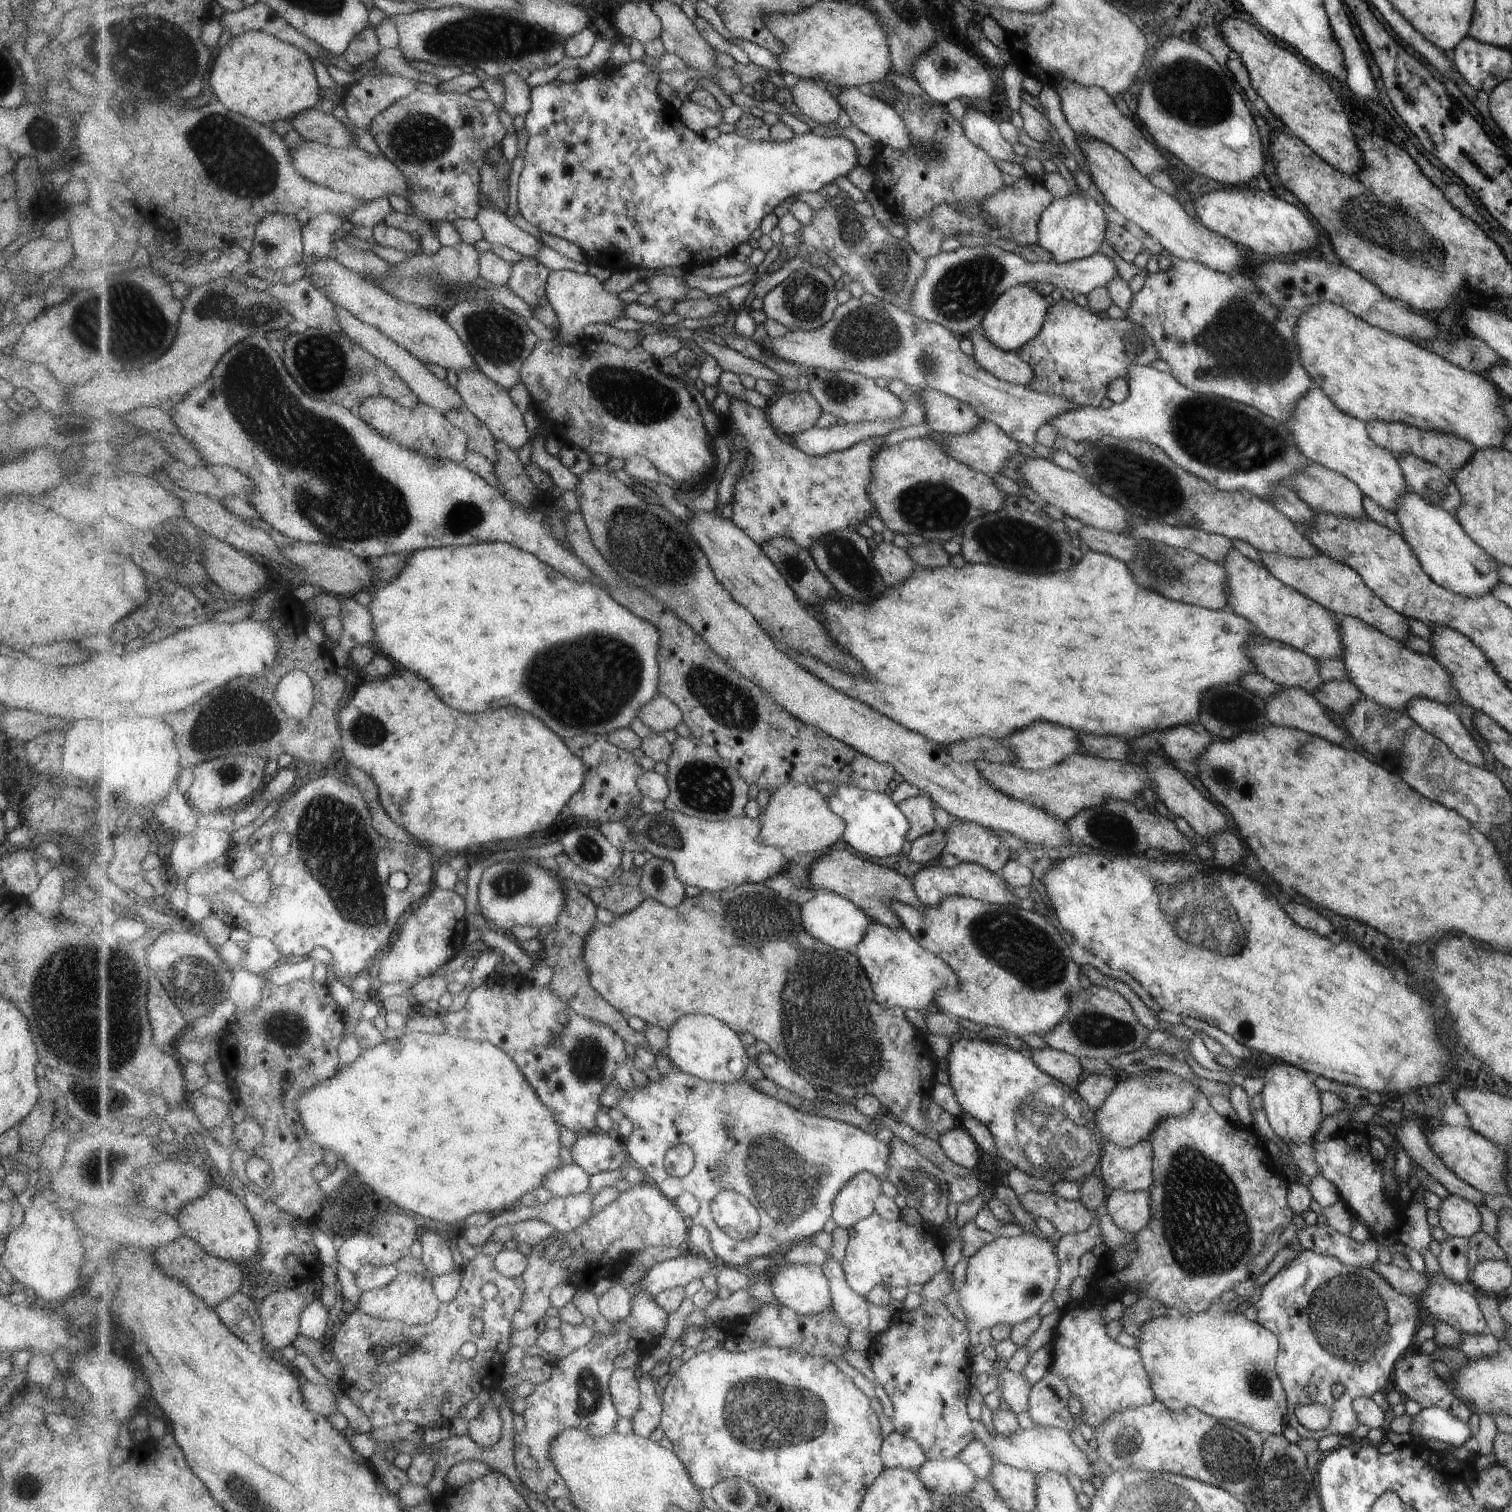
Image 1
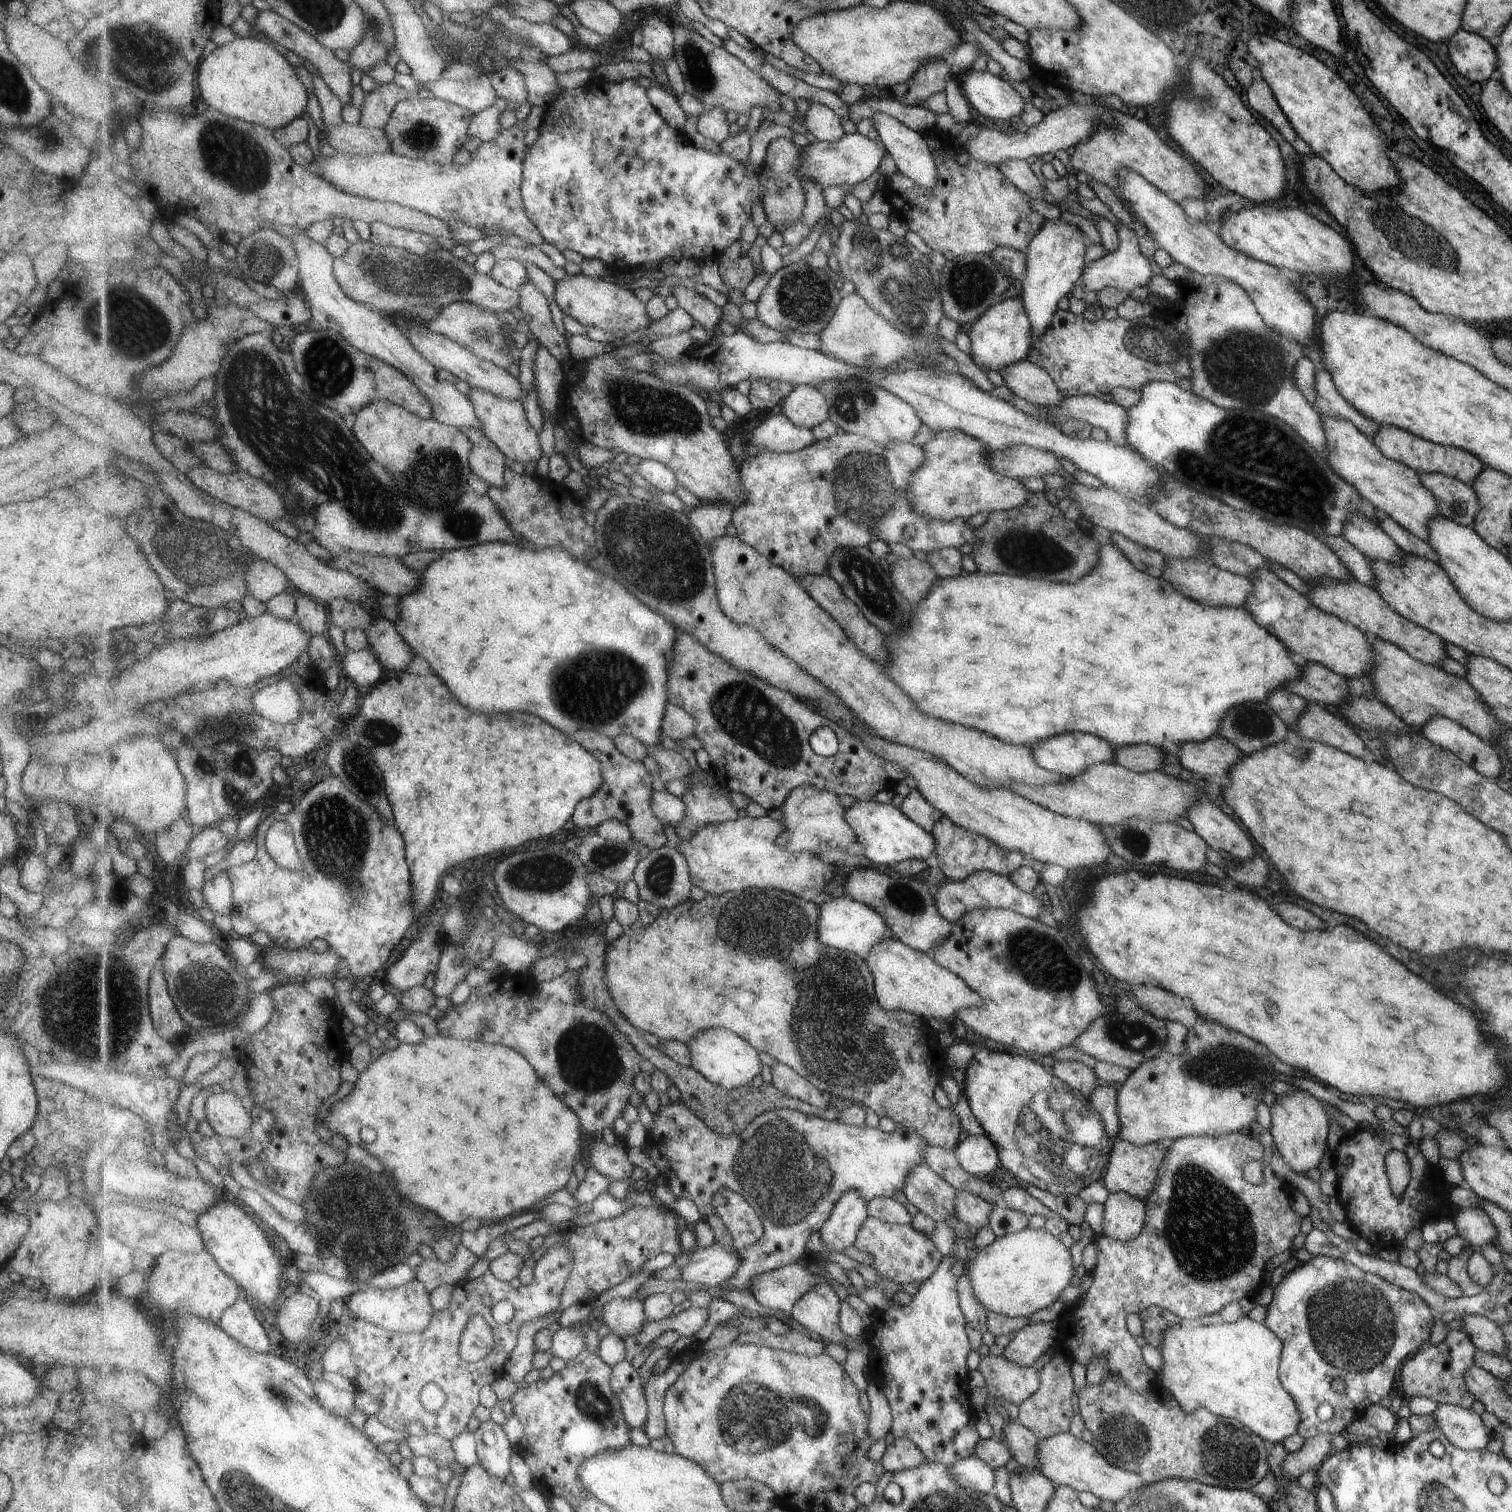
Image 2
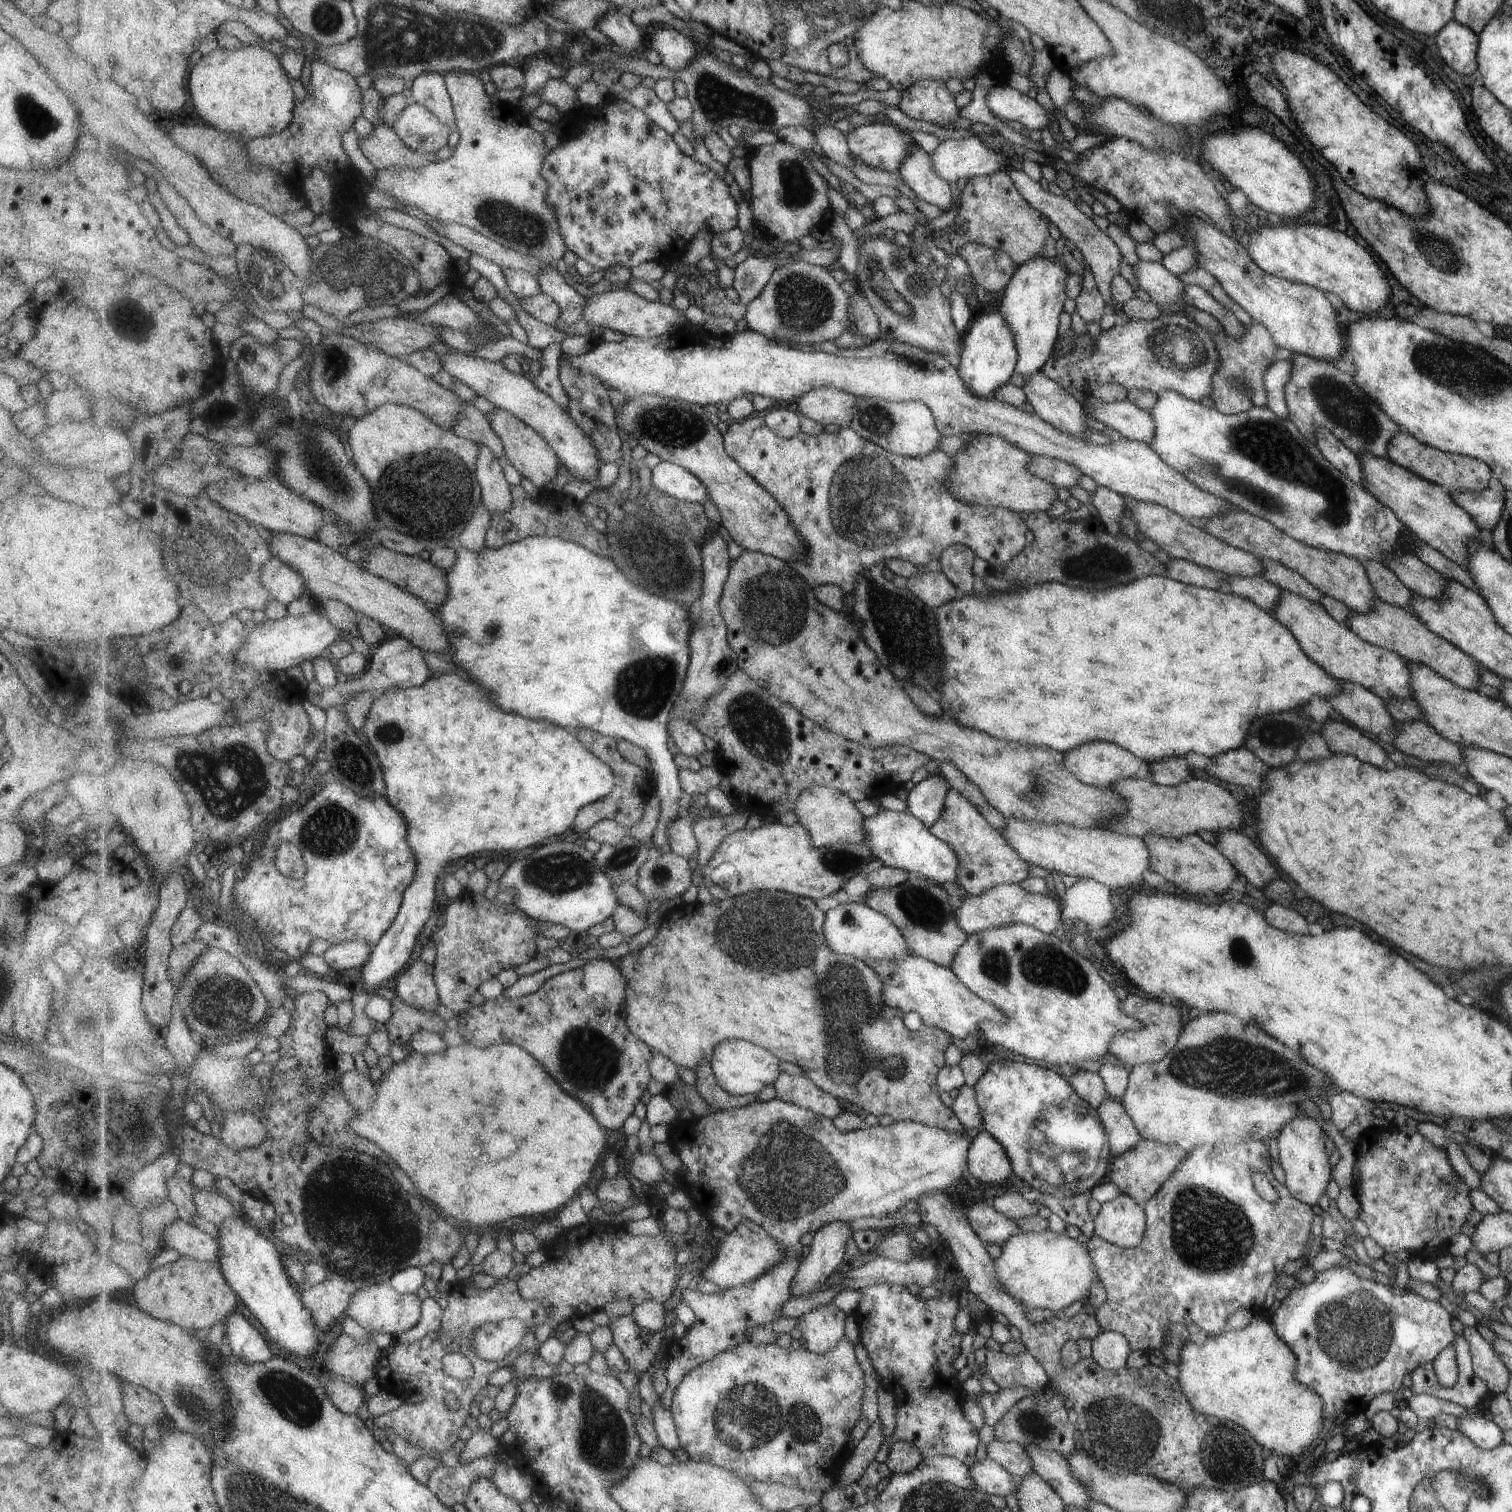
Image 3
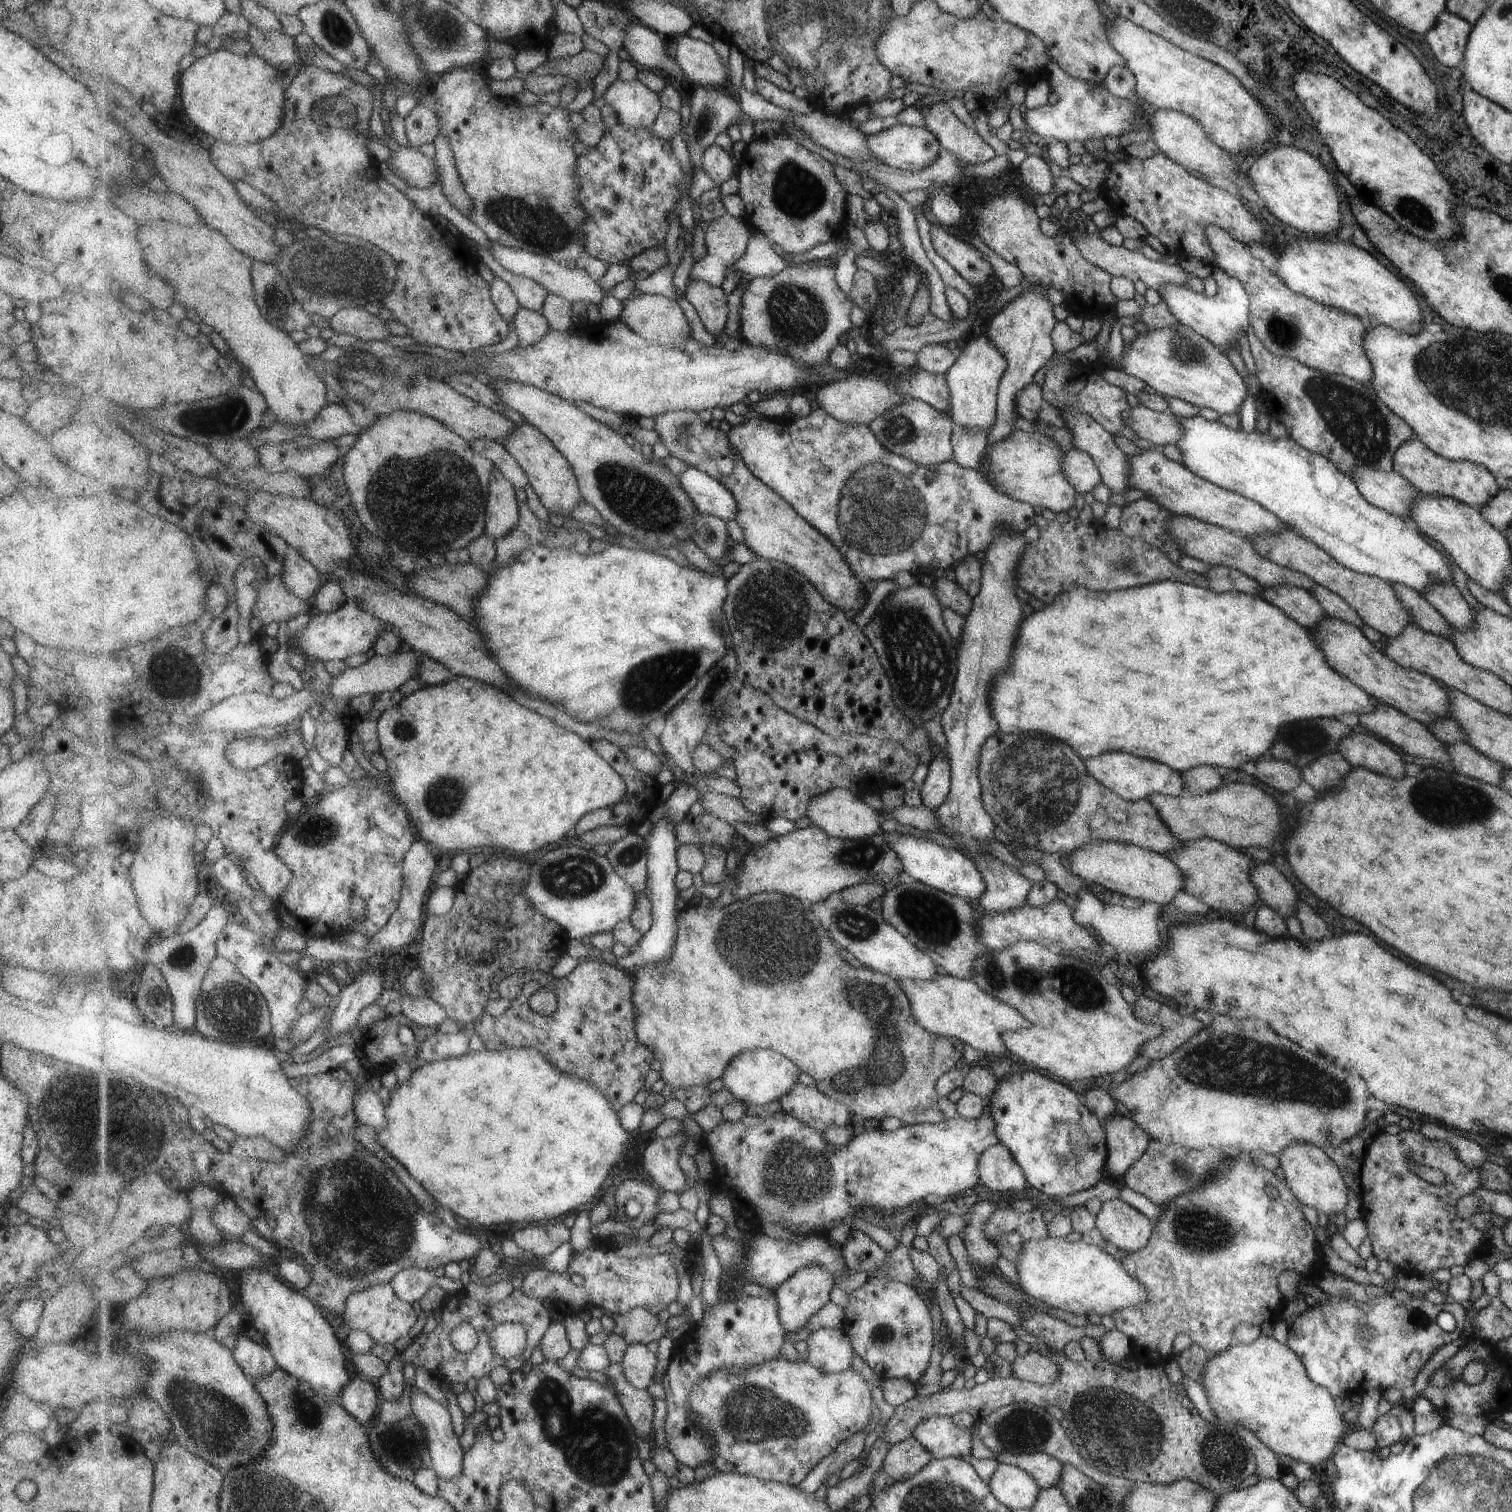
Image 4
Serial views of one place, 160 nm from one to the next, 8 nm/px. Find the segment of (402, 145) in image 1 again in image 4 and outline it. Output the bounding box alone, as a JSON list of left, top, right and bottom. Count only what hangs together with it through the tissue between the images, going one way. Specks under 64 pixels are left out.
[406,102,440,147]

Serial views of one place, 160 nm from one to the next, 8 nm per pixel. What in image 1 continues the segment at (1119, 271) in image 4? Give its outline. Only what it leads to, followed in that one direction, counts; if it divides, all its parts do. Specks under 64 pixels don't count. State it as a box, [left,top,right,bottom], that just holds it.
[959,108,1015,164]

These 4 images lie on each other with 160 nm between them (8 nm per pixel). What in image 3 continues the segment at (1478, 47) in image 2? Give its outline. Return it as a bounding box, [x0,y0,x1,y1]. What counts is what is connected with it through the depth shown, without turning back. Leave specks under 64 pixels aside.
[1434,18,1478,80]

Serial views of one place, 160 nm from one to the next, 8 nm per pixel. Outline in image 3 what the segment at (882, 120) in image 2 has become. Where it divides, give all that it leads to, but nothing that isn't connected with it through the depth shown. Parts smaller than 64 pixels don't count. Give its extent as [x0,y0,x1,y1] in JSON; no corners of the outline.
[899,145,955,209]

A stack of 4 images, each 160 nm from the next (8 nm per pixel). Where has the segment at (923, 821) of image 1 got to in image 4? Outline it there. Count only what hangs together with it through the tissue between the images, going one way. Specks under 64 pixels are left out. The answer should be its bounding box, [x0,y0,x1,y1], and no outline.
[918,752,950,810]

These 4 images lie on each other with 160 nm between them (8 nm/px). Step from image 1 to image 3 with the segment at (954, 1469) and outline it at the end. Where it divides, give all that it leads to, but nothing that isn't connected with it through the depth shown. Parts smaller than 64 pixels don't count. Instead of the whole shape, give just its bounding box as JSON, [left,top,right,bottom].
[970,1459,1019,1497]

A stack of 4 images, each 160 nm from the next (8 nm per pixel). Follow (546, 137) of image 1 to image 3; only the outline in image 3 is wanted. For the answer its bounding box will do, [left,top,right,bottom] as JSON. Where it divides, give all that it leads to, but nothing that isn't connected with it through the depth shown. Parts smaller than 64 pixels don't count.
[541,95,916,271]

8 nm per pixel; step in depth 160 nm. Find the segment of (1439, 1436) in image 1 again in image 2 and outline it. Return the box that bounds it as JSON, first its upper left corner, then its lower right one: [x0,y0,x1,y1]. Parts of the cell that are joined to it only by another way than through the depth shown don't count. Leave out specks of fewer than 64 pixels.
[1434,1403,1492,1450]

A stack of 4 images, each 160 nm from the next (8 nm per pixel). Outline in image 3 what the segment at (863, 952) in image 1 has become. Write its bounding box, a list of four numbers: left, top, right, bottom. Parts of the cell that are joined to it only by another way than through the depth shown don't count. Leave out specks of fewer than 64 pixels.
[866,953,1006,1039]

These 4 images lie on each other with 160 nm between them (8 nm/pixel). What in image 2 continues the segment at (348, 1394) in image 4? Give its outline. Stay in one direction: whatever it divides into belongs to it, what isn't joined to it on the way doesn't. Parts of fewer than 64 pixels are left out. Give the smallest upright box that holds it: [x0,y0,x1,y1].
[314,1379,356,1417]

